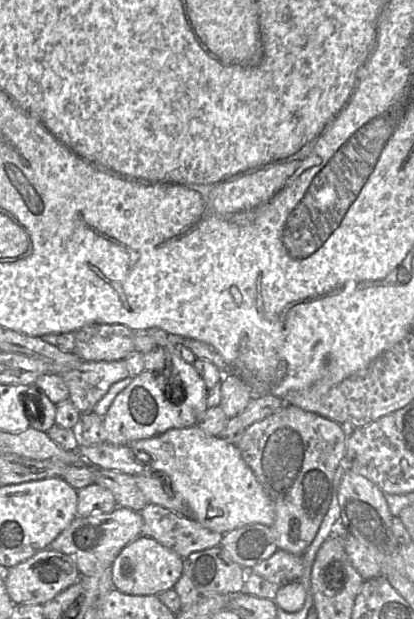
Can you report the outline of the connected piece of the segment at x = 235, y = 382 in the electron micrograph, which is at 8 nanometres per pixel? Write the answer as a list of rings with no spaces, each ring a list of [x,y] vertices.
[[[224,375],[219,406],[228,418],[240,415],[253,397],[250,388],[238,376]]]

